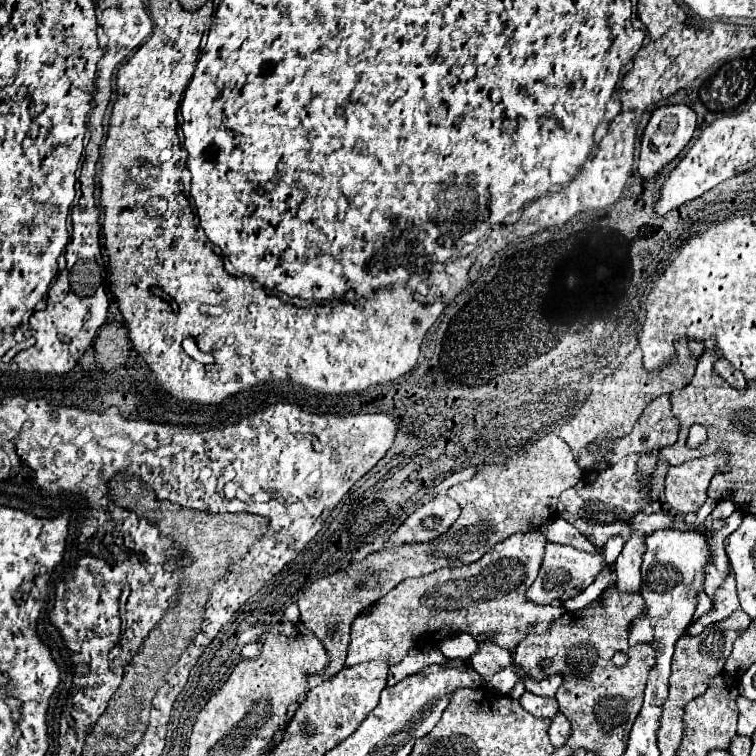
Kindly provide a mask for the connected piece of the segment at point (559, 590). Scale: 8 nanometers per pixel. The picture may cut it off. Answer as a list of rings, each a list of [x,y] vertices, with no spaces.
[[[549,542],[545,558],[543,558],[543,568],[539,570],[539,576],[535,578],[535,584],[527,590],[527,598],[535,600],[537,604],[563,606],[569,598],[583,592],[603,570],[611,570],[611,566],[605,564],[601,554],[587,554],[587,552],[579,552],[571,546],[561,546],[561,544]]]

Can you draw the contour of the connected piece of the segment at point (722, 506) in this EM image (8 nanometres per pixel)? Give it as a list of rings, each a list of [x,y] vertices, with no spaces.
[[[721,500],[721,502],[717,502],[717,506],[715,506],[715,510],[713,510],[711,516],[715,520],[717,518],[729,518],[735,510],[737,510],[737,504],[733,500]]]

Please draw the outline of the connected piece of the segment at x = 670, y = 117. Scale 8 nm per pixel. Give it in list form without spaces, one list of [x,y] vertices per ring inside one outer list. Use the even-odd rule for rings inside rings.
[[[661,106],[653,112],[641,142],[641,156],[639,156],[639,176],[643,180],[655,180],[661,170],[679,156],[679,152],[687,146],[693,132],[697,128],[697,116],[689,106]]]

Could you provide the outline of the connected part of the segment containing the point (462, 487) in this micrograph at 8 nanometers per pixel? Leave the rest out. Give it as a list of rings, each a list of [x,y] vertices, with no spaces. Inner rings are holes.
[[[551,434],[551,440],[549,436],[543,436],[533,444],[533,454],[527,452],[515,456],[505,464],[481,464],[475,478],[449,488],[447,496],[459,502],[461,516],[443,536],[439,536],[439,540],[381,548],[377,554],[369,554],[363,562],[349,564],[345,570],[315,580],[307,590],[301,592],[297,604],[301,610],[301,624],[325,644],[331,656],[331,664],[323,676],[311,676],[311,688],[321,684],[325,678],[335,676],[343,668],[349,644],[349,626],[359,616],[361,608],[365,610],[369,604],[377,602],[405,576],[429,574],[445,566],[471,564],[479,560],[483,552],[491,550],[497,542],[503,542],[517,532],[539,530],[543,524],[547,524],[547,520],[555,520],[559,494],[575,486],[581,476],[583,470],[577,466],[573,452],[565,440],[561,440],[557,434]]]

